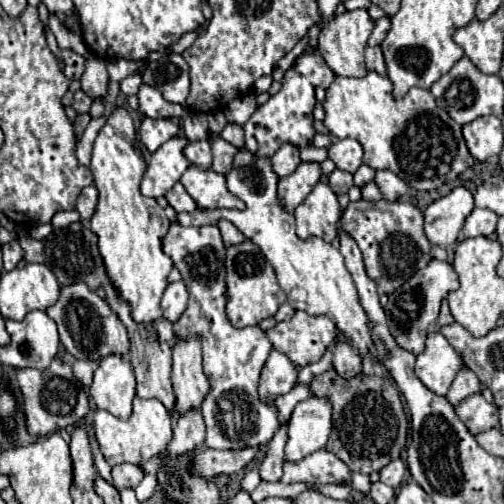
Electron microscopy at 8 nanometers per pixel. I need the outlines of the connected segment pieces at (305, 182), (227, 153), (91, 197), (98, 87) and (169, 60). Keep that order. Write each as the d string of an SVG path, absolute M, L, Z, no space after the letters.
M301 162L293 174L281 178L279 182L279 198L283 206L293 212L299 202L311 192L311 188L321 178L321 164L319 162Z
M209 132L209 142L211 142L211 152L213 152L213 170L227 174L233 164L233 156L237 152L235 146L225 142L221 134L211 134Z
M95 186L83 188L77 198L77 212L81 214L81 218L89 220L95 212L95 206L97 206L97 188Z
M87 60L85 62L85 72L79 78L81 90L91 96L91 98L105 98L107 86L109 86L109 74L105 62L97 60Z
M167 54L157 62L149 62L143 82L157 88L165 100L185 106L189 96L189 66L181 54Z

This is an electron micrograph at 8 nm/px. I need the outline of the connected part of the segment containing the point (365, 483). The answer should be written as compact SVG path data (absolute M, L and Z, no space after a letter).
M353 472L351 474L351 486L361 492L361 494L367 494L369 488L371 488L371 482L369 482L369 476L363 474L363 472Z

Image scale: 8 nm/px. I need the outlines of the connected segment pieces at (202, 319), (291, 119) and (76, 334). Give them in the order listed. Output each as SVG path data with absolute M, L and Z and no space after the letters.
M173 222L163 236L163 252L181 272L181 280L189 292L187 310L173 324L173 334L179 338L199 338L203 344L203 372L209 378L211 392L205 396L201 414L207 426L205 444L217 450L239 450L261 446L273 438L277 430L275 406L261 404L257 384L265 366L271 342L259 326L235 328L225 314L225 246L217 226L179 226Z
M307 52L301 54L299 60L285 72L283 88L275 96L271 96L265 104L261 104L255 110L255 114L243 124L245 148L259 154L259 156L271 158L279 150L279 146L285 142L295 144L299 148L309 146L311 138L315 136L315 130L313 130L315 86L327 88L331 82L333 82L333 72L317 52L315 54L307 54Z
M83 282L63 286L59 300L45 310L57 324L61 344L73 358L81 360L99 360L107 354L129 354L129 338L125 326L119 322L119 318L111 312L109 304L99 298L91 288L87 288Z

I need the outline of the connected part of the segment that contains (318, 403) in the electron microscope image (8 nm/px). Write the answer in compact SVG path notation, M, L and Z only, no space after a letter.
M311 394L307 400L299 402L297 408L293 410L289 424L287 424L287 446L285 446L285 458L291 462L297 462L301 458L305 458L307 454L313 454L315 450L323 450L327 444L331 432L331 404L329 398L319 398L315 394Z

